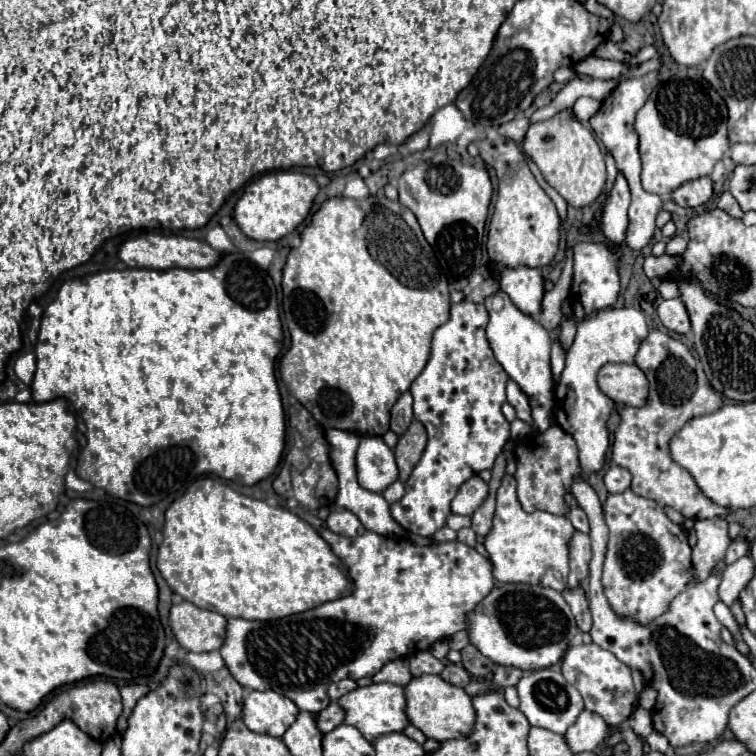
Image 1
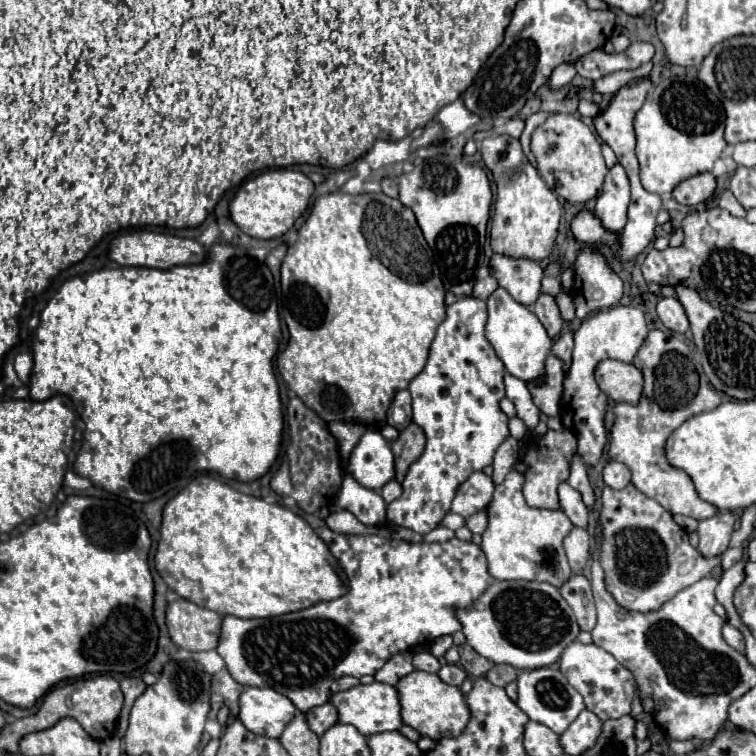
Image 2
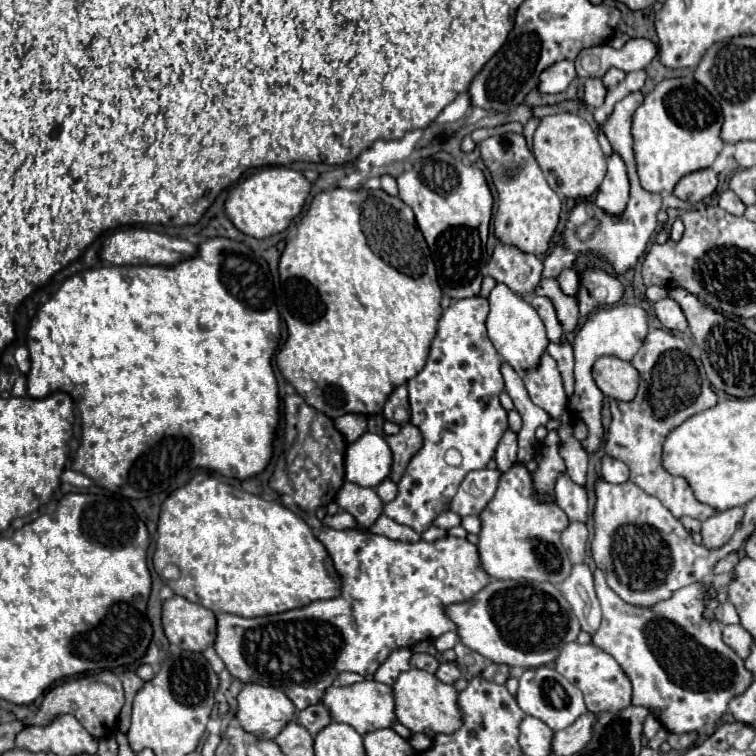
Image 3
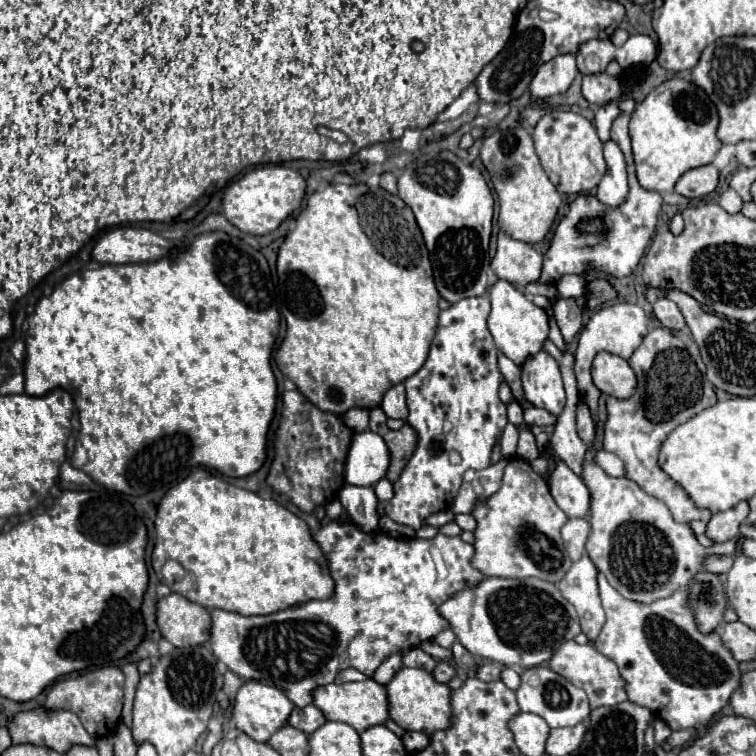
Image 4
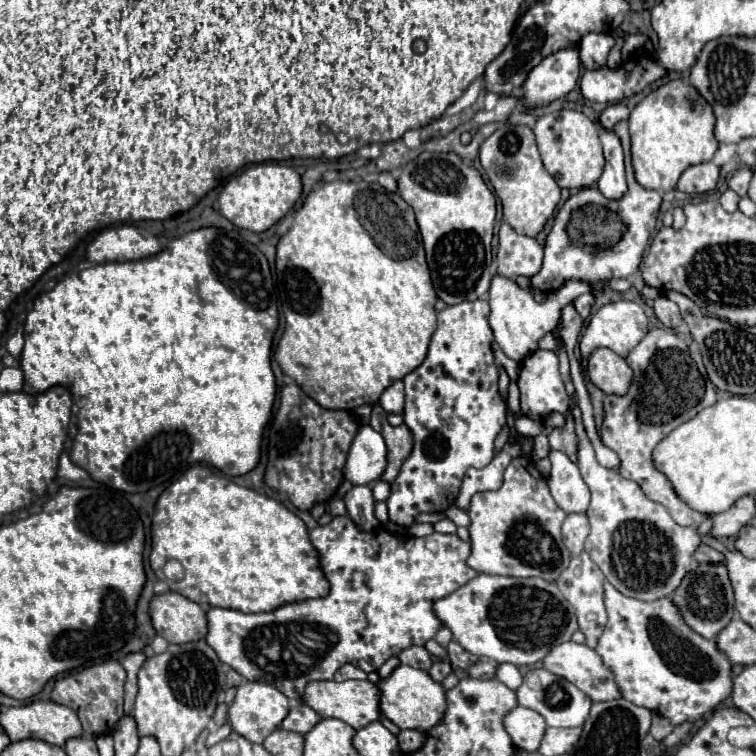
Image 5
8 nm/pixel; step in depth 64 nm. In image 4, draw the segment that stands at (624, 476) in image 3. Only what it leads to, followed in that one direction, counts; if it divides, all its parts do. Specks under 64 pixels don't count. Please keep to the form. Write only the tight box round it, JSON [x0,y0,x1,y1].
[596,450,624,476]

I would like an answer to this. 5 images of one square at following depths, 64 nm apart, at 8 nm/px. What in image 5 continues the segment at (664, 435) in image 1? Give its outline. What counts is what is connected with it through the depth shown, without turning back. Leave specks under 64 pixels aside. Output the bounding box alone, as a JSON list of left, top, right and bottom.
[600,328,716,526]

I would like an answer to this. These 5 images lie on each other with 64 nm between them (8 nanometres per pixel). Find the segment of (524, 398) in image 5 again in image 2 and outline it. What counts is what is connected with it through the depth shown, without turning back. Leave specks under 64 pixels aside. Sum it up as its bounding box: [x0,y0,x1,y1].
[528,354,564,416]

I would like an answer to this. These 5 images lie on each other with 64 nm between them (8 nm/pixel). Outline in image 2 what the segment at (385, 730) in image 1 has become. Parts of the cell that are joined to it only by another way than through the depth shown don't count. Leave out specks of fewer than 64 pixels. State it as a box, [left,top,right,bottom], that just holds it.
[330,682,402,736]

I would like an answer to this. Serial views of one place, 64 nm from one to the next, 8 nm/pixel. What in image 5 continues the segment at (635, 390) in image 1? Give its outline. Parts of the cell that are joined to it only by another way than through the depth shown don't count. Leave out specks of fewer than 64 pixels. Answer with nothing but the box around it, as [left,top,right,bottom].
[588,348,632,394]

